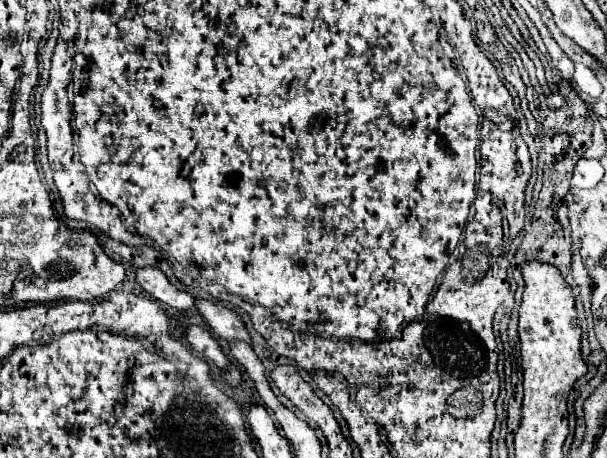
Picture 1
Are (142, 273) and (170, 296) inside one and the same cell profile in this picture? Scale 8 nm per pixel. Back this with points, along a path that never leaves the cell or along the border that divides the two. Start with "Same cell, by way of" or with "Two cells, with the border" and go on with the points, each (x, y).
Same cell, by way of (158, 289)

